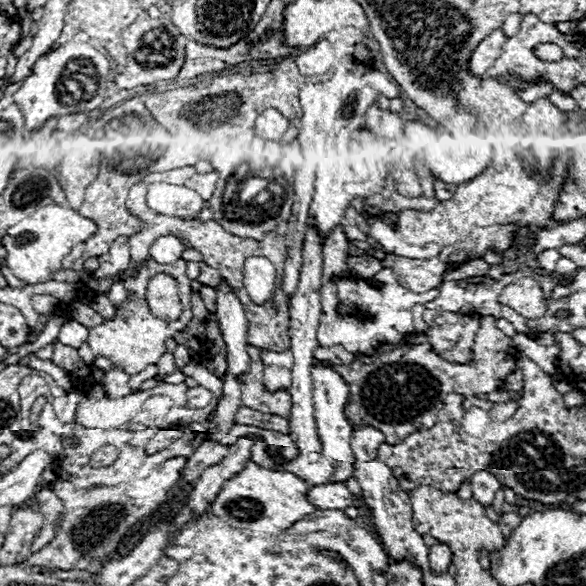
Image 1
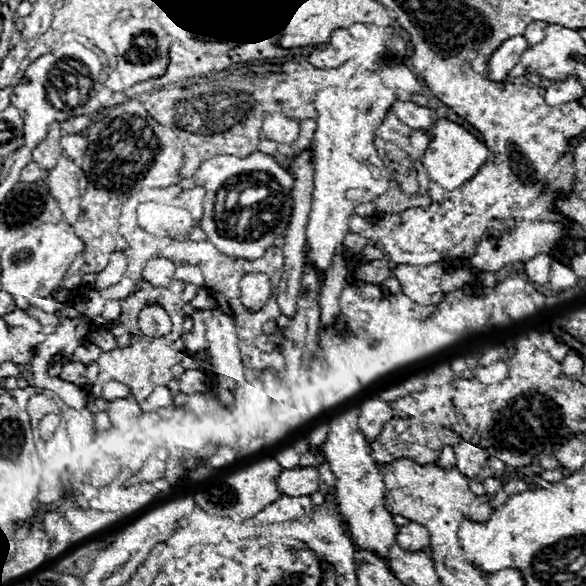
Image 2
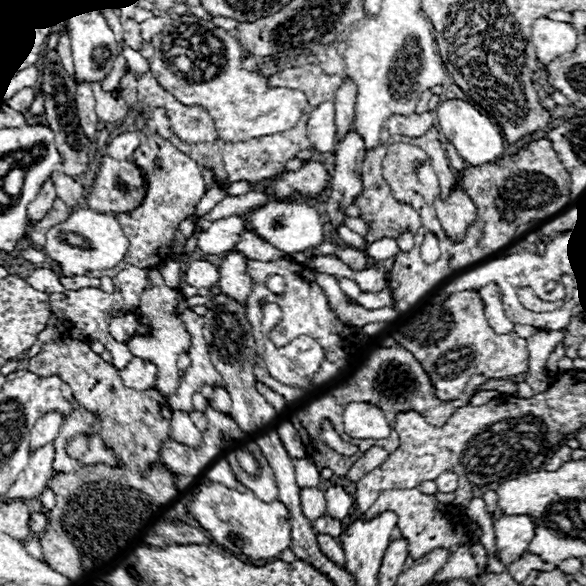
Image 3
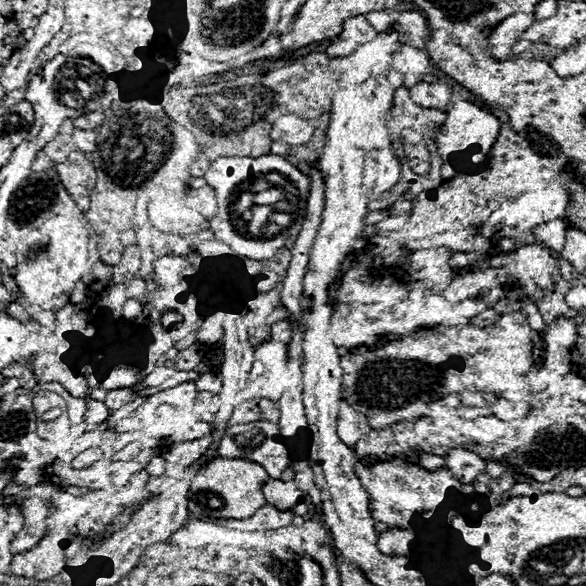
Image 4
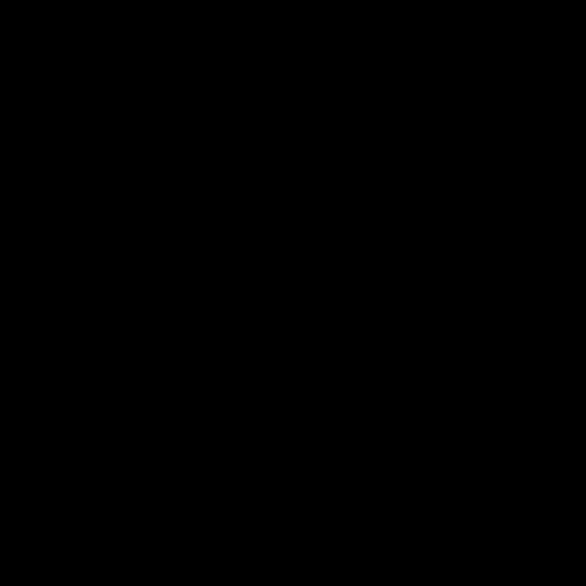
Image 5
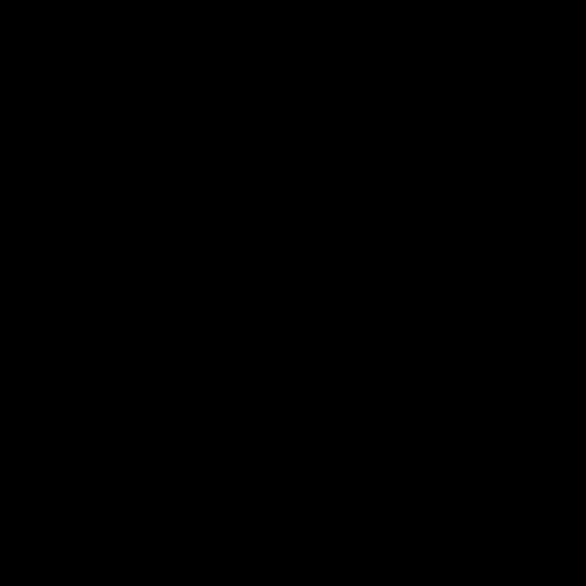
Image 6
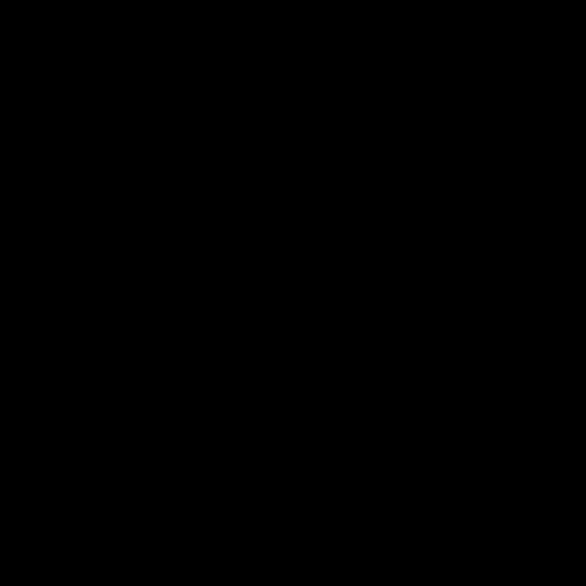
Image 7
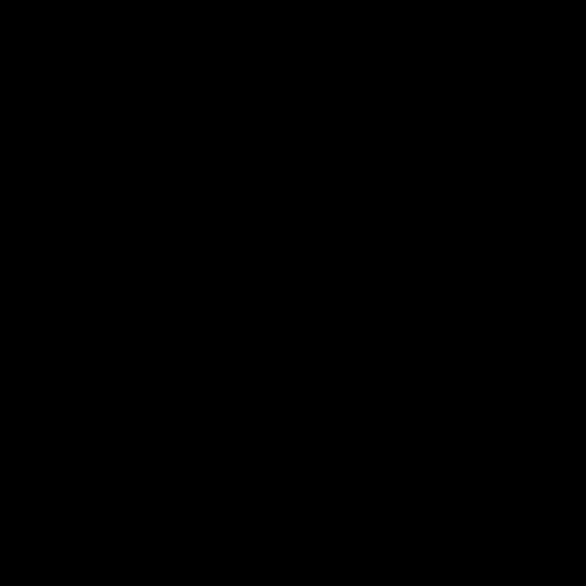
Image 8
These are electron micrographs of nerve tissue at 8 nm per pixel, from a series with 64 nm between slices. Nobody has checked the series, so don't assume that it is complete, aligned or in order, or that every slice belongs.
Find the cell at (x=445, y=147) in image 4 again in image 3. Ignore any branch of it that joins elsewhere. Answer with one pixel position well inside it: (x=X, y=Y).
(x=476, y=139)

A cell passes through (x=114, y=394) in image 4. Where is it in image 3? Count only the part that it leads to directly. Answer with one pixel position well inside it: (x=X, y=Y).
(x=141, y=374)

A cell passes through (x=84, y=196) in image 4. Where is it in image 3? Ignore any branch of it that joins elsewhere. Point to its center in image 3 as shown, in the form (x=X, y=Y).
(x=118, y=188)

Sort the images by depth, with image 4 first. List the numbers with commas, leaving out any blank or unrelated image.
4, 2, 1, 3

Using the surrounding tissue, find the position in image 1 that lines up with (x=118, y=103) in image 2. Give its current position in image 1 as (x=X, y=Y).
(x=121, y=101)

